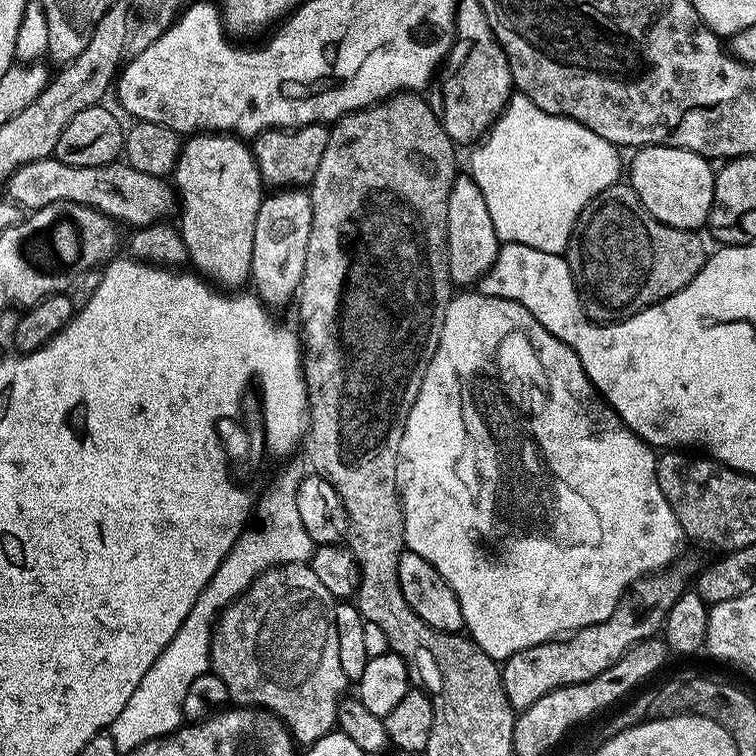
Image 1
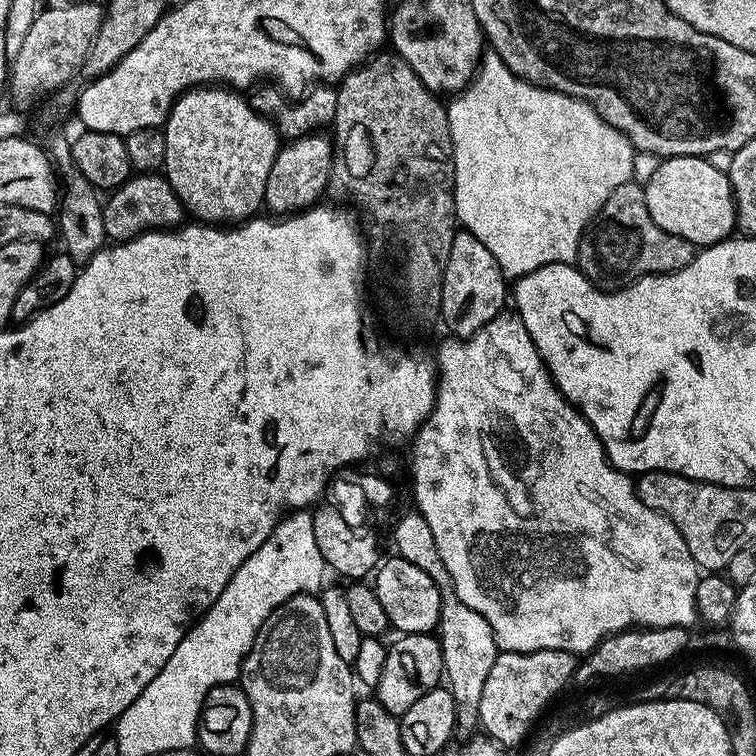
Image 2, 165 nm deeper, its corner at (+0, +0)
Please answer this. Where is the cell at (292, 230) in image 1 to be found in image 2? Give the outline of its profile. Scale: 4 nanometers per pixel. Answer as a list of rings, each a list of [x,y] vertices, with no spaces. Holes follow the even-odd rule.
[[[323,131],[311,132],[297,140],[289,140],[280,149],[274,158],[274,166],[270,166],[270,178],[266,178],[266,194],[264,195],[264,208],[272,214],[295,214],[311,208],[325,195],[328,186],[328,175],[332,169],[332,154],[334,144],[331,139],[324,137]]]

